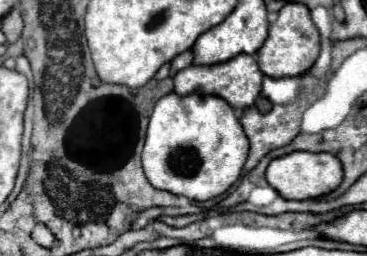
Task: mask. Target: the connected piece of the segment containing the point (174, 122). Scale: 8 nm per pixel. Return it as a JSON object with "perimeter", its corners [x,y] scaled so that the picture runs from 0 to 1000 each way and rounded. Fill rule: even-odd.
{"perimeter":[[[466,355],[460,371],[439,379],[422,402],[422,426],[406,465],[384,629],[390,629],[390,668],[422,738],[450,738],[460,754],[499,762],[531,785],[564,785],[608,762],[657,691],[662,645],[673,629],[673,598],[678,598],[673,527],[651,488],[640,426],[629,426],[619,395],[586,371],[537,371],[537,363],[488,379],[477,355]]]}

